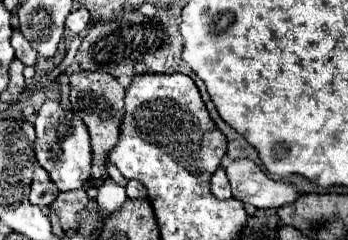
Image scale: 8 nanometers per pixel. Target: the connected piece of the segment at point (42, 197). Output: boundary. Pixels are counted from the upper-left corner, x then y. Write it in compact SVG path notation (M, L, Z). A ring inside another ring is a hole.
M34 166L34 178L32 178L32 192L30 192L30 202L36 206L50 206L56 196L60 194L60 190L50 182L50 176L46 174L46 170L42 166Z

